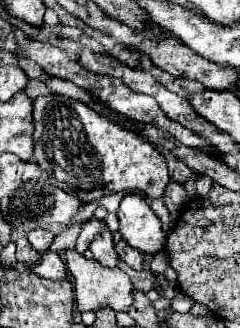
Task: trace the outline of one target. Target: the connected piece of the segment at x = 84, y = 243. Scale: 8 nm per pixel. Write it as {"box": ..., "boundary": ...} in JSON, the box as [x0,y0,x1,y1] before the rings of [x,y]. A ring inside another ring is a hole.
{"box":[75,220,105,254],"boundary":[[[91,220],[91,222],[87,222],[87,224],[83,226],[79,238],[77,238],[77,246],[75,246],[75,250],[77,250],[79,254],[85,254],[85,250],[87,250],[89,244],[93,242],[95,234],[97,234],[103,226],[105,226],[105,222],[99,222],[99,220]]]}

